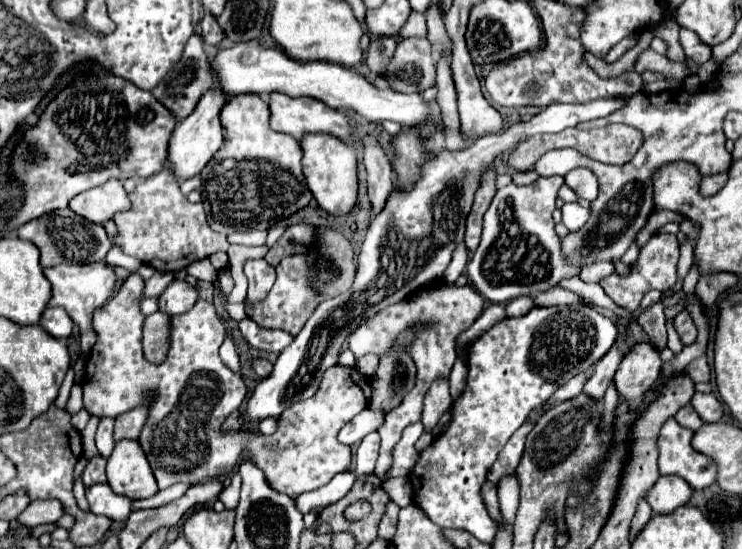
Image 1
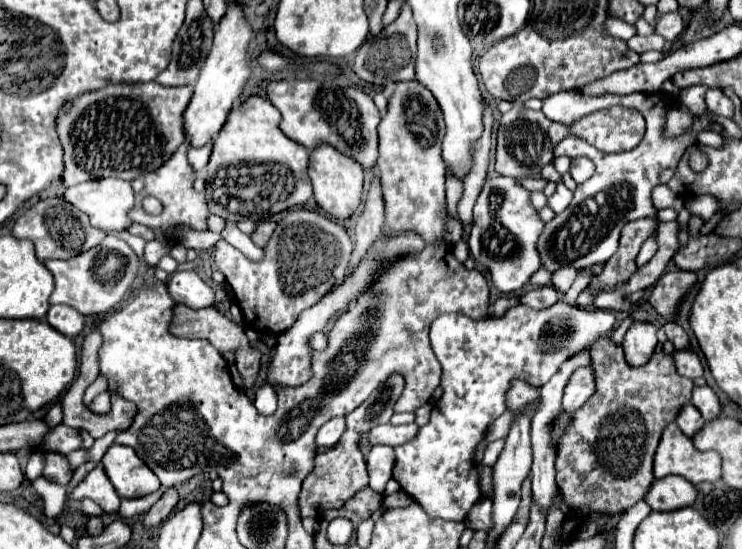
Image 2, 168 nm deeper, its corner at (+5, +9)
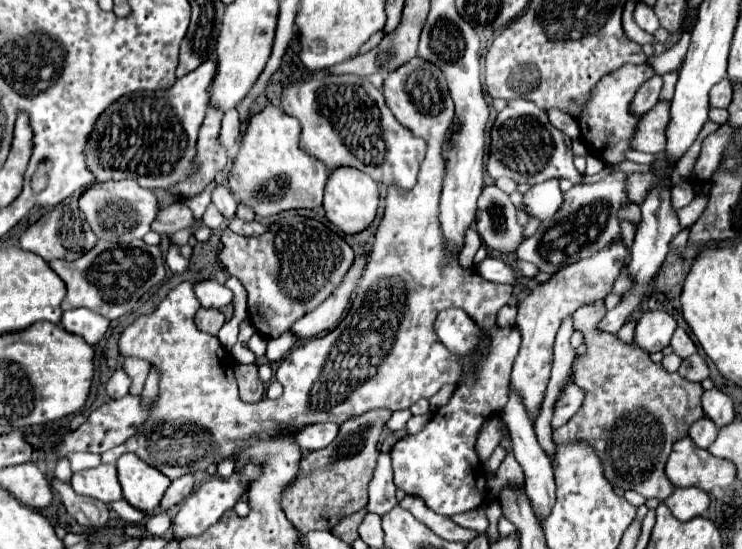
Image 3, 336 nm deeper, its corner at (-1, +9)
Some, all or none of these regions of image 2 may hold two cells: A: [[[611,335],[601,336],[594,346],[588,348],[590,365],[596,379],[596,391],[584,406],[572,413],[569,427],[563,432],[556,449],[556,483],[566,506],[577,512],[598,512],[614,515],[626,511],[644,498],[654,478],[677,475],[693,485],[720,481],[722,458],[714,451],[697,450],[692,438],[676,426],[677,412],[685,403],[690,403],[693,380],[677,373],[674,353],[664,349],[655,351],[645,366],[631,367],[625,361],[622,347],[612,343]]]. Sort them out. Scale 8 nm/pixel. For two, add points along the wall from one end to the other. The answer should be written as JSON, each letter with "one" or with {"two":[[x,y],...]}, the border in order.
{"A":{"two":[[674,421],[671,421],[662,430],[654,452],[652,468],[654,477]]}}

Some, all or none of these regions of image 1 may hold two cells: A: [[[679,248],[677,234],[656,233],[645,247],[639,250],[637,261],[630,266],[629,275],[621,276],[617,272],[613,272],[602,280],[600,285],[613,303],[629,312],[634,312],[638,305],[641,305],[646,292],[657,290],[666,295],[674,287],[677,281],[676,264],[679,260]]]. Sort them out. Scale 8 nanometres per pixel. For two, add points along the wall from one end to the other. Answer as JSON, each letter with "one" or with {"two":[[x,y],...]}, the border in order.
{"A":"one"}

